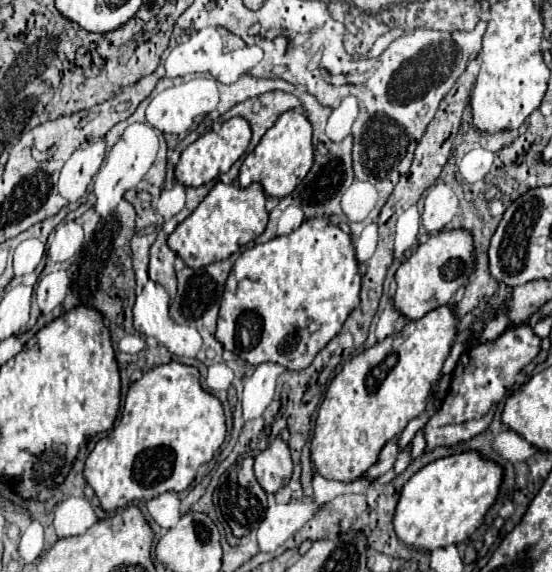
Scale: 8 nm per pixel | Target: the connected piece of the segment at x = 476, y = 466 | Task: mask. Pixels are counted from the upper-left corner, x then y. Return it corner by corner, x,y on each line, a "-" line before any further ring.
477,450
437,458
413,474
403,486
393,520
397,538
421,550
463,542
483,524
485,514
497,500
501,484
503,468
483,458

